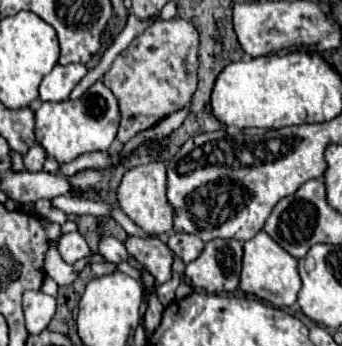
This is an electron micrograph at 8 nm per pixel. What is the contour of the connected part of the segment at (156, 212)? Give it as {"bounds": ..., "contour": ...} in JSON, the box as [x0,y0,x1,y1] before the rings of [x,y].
{"bounds":[117,161,173,237],"contour":[[[147,161],[147,163],[141,163],[141,165],[129,169],[123,175],[123,181],[117,189],[119,207],[147,235],[159,237],[159,235],[167,235],[167,233],[173,231],[173,209],[171,209],[171,205],[167,201],[167,195],[165,195],[165,191],[167,191],[165,183],[167,183],[165,165],[161,161]]]}

